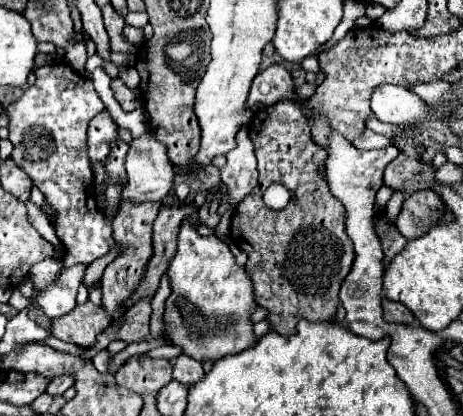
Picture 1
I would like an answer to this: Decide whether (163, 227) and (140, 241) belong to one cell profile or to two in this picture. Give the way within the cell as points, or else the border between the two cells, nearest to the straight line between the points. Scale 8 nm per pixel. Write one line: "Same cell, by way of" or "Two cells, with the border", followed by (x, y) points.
Two cells, with the border (139, 281), (144, 275), (145, 265), (148, 265), (149, 257), (152, 257), (151, 225), (153, 225), (154, 220), (157, 218), (161, 206)

